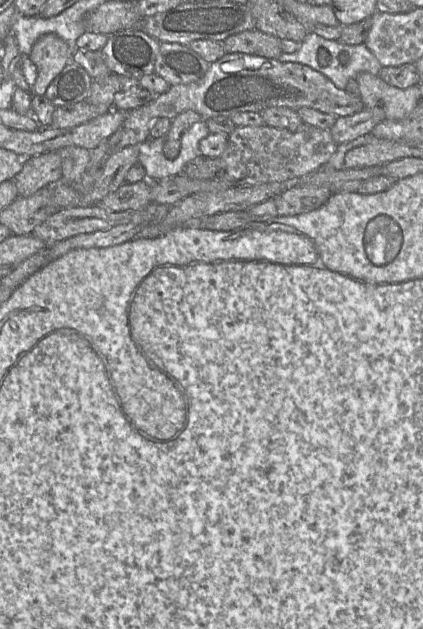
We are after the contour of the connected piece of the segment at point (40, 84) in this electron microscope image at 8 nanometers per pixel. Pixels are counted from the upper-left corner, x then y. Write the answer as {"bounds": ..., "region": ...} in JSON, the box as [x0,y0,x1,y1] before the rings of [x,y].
{"bounds":[30,33,72,95],"region":[[[54,33],[41,36],[34,43],[30,60],[37,68],[37,78],[33,95],[45,95],[50,83],[72,61],[68,45]]]}

